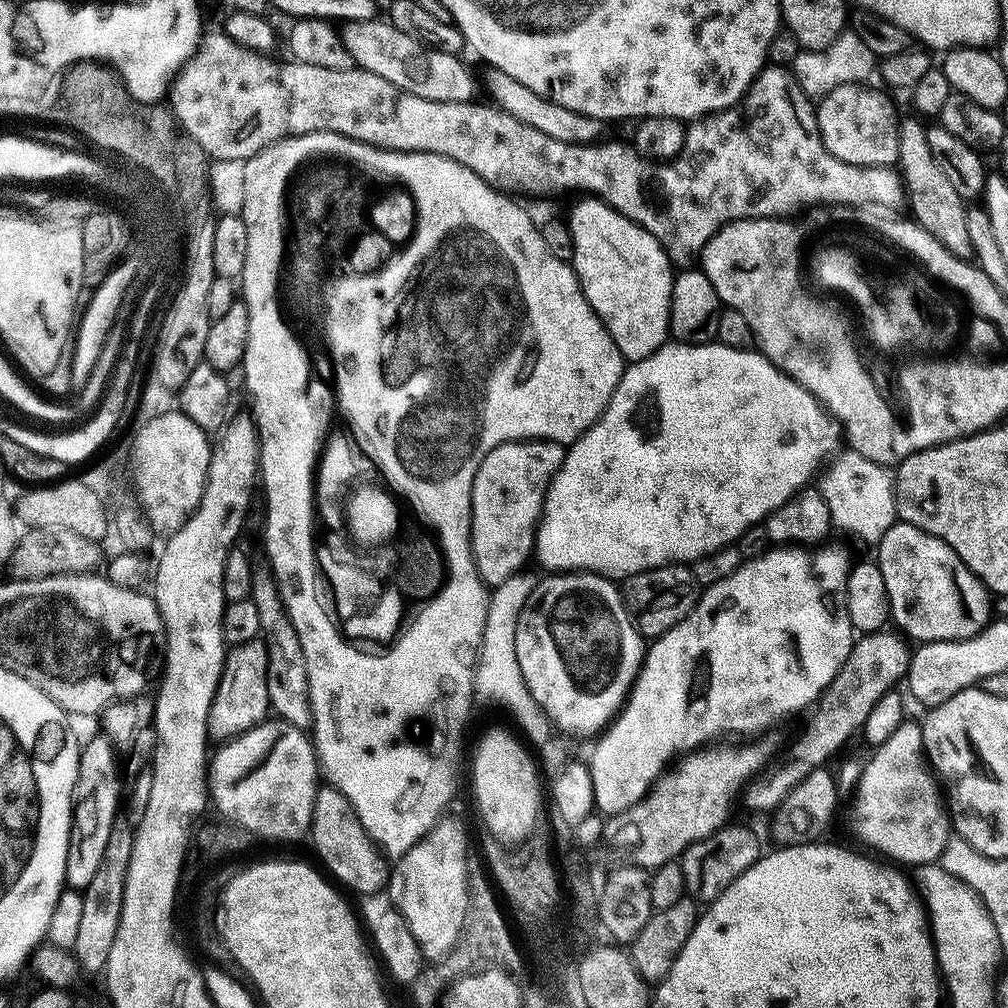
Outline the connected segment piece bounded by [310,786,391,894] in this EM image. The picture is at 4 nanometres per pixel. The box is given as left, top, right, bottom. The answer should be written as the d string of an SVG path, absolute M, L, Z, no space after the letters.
M322 786L317 789L311 836L323 864L344 885L360 894L381 893L387 887L391 879L387 857L356 816L353 804L336 788Z

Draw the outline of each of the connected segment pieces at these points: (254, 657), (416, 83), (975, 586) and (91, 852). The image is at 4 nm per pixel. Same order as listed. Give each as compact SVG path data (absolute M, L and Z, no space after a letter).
M257 638L229 647L224 653L224 673L220 676L218 688L208 714L208 735L213 741L227 742L233 736L241 736L256 724L264 723L270 712L266 690L266 666L268 646Z
M377 18L366 22L347 21L339 29L340 38L350 54L353 65L364 68L378 78L386 78L401 92L430 98L430 102L469 102L473 99L474 84L459 55L426 47L421 40L402 34L387 19Z
M897 522L880 537L878 547L878 563L886 582L886 594L890 594L891 623L905 637L916 642L968 640L988 627L993 597L946 542Z
M97 734L83 741L72 806L72 829L66 850L64 882L69 889L83 890L90 886L98 865L102 863L102 853L110 839L110 826L114 826L118 815L116 807L120 804L120 768L116 759L118 754L107 736Z

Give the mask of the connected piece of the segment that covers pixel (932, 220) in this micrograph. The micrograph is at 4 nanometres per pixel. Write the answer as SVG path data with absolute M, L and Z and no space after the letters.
M911 119L900 124L900 141L898 142L900 155L898 168L902 173L907 193L910 195L910 204L912 200L911 219L921 224L934 238L938 238L938 242L942 242L942 246L946 246L950 254L971 261L974 255L967 226L969 209L958 194L958 190L954 190L954 185L947 180L942 166L934 162L930 154L930 142L925 125L920 125L923 123L919 119Z

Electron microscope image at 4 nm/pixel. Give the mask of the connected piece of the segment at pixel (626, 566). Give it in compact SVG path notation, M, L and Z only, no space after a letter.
M665 342L654 354L631 361L625 367L606 410L573 444L567 445L562 466L552 479L544 499L544 515L536 526L535 559L540 559L541 566L548 568L544 570L555 570L560 574L577 570L595 572L598 576L607 576L616 582L651 568L660 568L664 564L691 562L719 548L735 545L747 528L767 520L771 512L781 508L805 487L811 481L808 479L812 475L813 479L821 465L837 451L836 443L841 443L841 440L841 429L828 415L824 405L814 399L797 380L791 380L785 372L779 372L758 350L739 352L719 342Z

